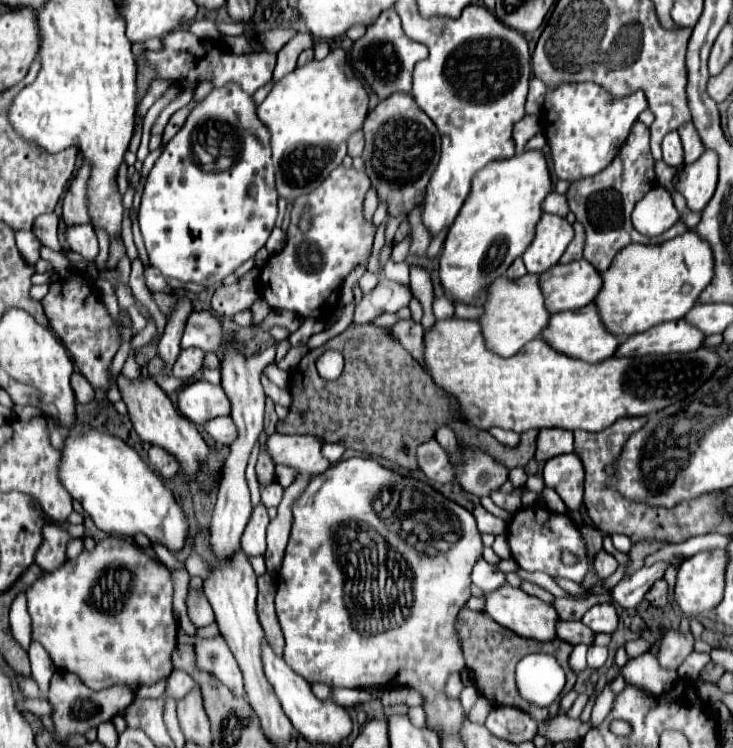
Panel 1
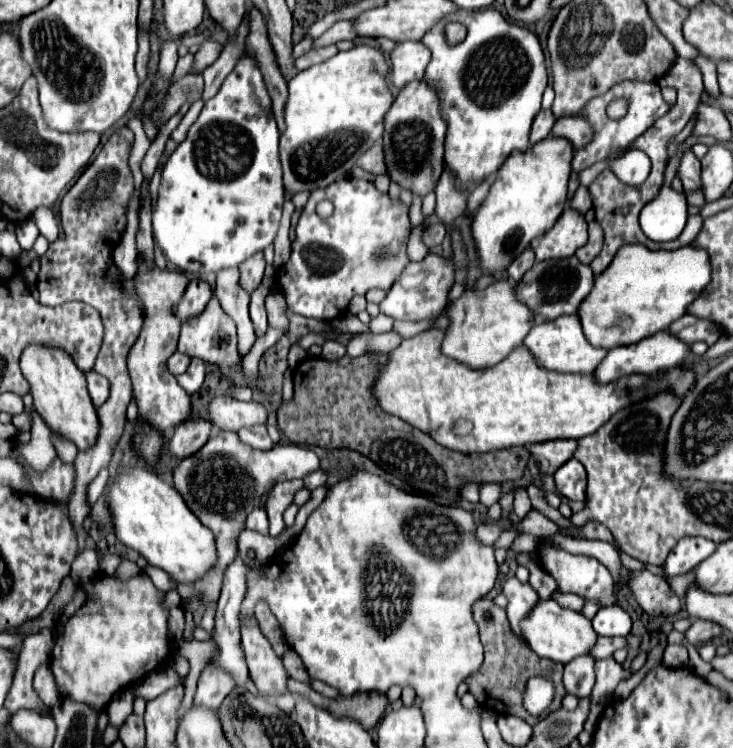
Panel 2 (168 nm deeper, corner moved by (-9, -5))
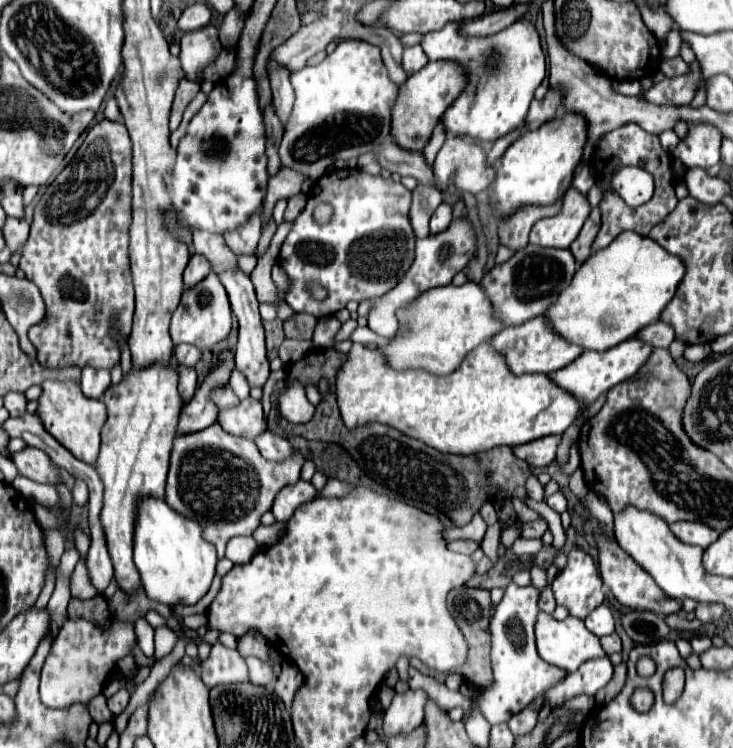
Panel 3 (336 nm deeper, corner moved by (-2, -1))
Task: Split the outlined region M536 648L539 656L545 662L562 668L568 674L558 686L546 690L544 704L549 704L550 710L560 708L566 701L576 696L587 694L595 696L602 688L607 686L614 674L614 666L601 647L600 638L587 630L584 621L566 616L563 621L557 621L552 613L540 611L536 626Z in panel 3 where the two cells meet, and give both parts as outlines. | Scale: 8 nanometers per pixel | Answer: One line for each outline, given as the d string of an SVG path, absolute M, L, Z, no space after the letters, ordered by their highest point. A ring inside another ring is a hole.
M540 611L535 626L535 634L539 656L545 662L562 668L567 673L576 672L588 660L607 657L605 650L601 647L600 638L587 630L584 621L575 619L570 615L566 616L563 621L557 621L553 618L552 613Z
M608 657L588 660L576 672L568 673L558 686L546 690L544 704L549 704L553 711L576 696L595 696L607 686L613 674L614 666Z

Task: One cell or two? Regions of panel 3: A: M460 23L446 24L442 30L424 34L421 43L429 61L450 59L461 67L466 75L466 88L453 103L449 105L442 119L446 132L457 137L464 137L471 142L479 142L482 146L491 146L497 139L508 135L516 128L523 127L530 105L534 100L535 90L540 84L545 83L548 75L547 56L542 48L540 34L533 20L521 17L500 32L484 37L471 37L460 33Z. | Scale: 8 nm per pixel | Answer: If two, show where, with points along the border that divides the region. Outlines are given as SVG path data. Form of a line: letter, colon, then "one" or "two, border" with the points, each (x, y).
A: one

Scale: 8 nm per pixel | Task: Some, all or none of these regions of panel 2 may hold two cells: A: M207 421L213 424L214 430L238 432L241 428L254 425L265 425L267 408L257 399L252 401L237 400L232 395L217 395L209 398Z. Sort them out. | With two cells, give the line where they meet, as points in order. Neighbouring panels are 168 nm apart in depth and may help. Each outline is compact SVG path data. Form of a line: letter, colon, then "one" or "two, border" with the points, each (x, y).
A: one

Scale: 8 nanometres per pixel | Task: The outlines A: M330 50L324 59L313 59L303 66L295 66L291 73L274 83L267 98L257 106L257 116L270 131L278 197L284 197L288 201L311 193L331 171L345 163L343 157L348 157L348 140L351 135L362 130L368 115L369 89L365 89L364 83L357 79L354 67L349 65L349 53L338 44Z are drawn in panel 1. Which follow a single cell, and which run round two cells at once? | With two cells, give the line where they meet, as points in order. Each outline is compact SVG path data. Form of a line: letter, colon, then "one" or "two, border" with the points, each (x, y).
A: one

